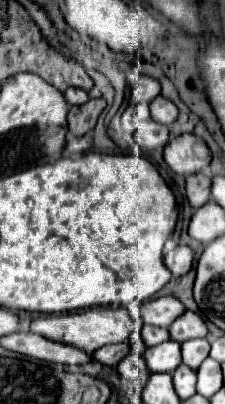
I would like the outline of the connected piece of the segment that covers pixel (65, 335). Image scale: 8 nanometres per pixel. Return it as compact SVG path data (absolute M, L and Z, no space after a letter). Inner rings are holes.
M89 308L89 310L73 312L73 314L37 318L37 320L31 322L29 330L39 334L39 336L43 336L43 338L47 338L47 340L61 342L61 344L67 344L67 346L73 346L73 348L79 348L79 350L91 354L91 352L95 352L101 346L125 342L127 336L139 326L141 326L141 322L133 322L125 308L117 308L117 310L111 310L111 308Z

